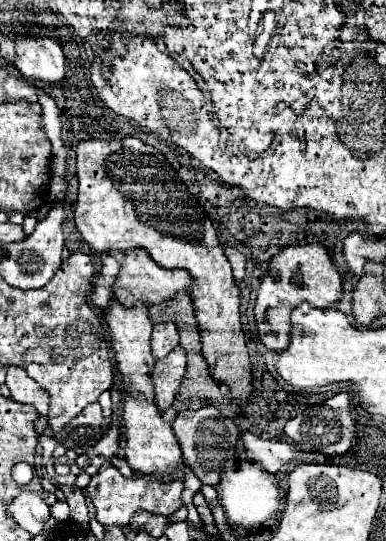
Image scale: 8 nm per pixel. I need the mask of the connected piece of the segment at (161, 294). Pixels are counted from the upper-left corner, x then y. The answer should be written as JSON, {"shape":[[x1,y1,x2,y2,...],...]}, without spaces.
{"shape":[[128,250,126,252,126,260,122,262,122,270,118,274,118,280,114,284,114,296,120,304,126,306,134,306,136,302,144,302,144,304,162,304,166,300,172,300,172,296,176,296,176,292,190,292,190,288,194,286,194,278,184,272,184,270,166,270,158,264,154,264,154,260,150,260,150,256,144,250]]}

